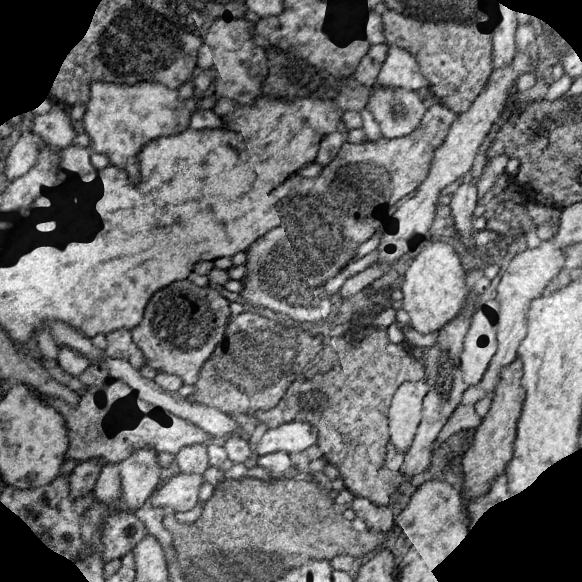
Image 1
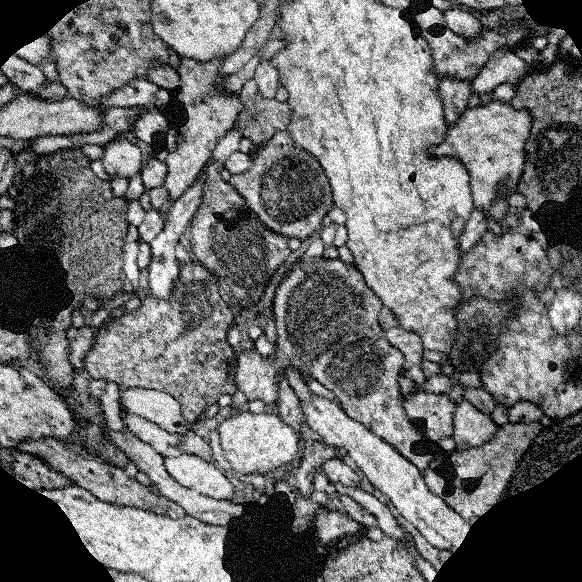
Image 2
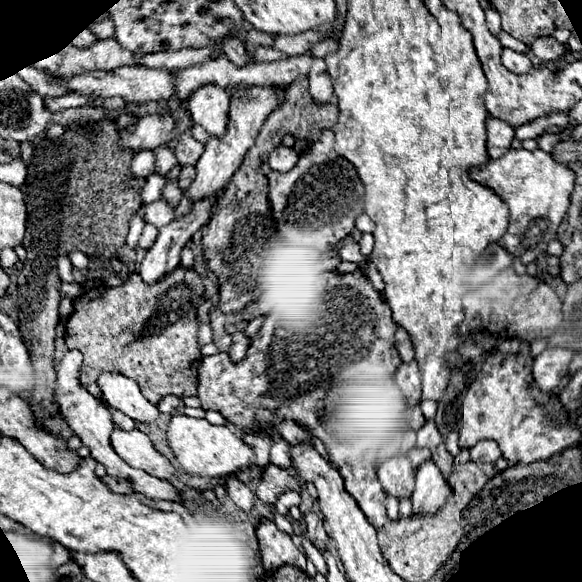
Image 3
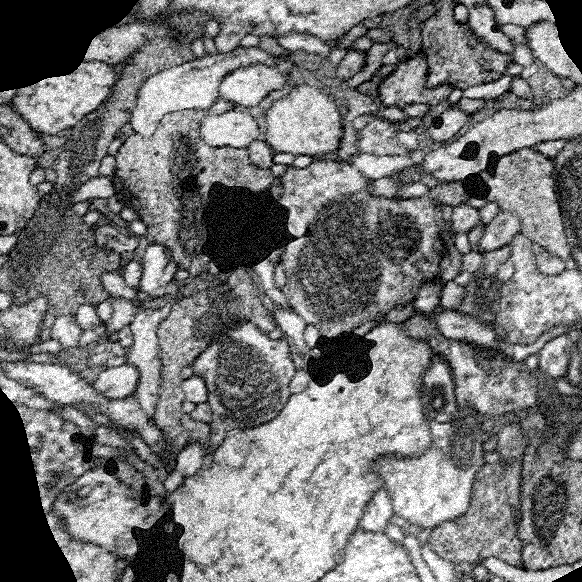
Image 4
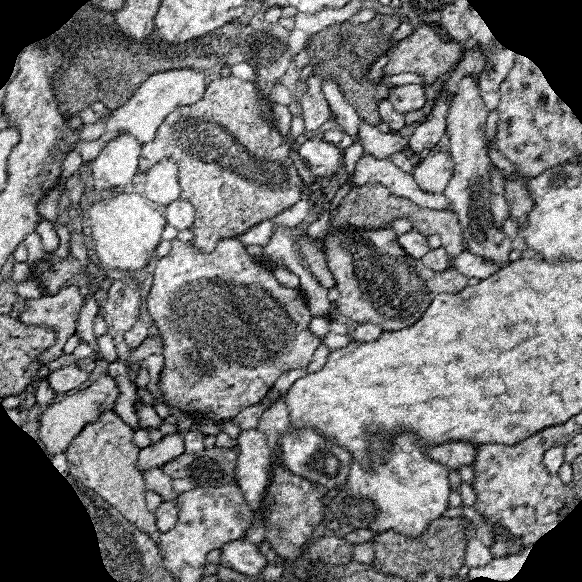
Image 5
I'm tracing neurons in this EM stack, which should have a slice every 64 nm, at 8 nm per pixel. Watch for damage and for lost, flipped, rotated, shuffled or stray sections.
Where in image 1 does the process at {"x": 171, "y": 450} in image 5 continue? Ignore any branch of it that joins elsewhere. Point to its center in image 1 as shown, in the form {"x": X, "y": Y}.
{"x": 401, "y": 70}

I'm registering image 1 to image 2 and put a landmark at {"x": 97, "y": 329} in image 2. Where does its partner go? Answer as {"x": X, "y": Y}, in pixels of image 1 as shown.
{"x": 351, "y": 497}

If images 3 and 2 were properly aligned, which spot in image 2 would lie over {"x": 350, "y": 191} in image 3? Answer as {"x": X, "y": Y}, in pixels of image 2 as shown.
{"x": 315, "y": 187}

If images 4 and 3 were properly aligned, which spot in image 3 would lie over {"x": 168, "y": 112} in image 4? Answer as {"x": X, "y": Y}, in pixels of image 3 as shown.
{"x": 82, "y": 385}

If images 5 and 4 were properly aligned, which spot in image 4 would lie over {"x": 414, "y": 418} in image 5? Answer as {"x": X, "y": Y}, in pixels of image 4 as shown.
{"x": 359, "y": 454}

